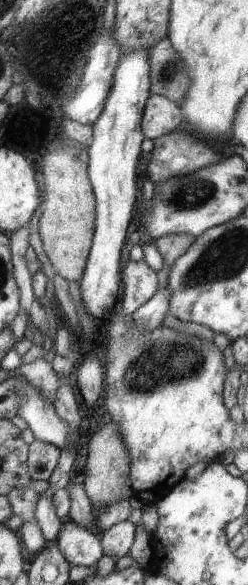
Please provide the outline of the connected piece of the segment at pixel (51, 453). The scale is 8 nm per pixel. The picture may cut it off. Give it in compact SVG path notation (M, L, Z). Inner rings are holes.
M36 439L28 445L28 448L29 479L47 481L56 468L60 454L59 448L50 442L42 442L42 440Z

